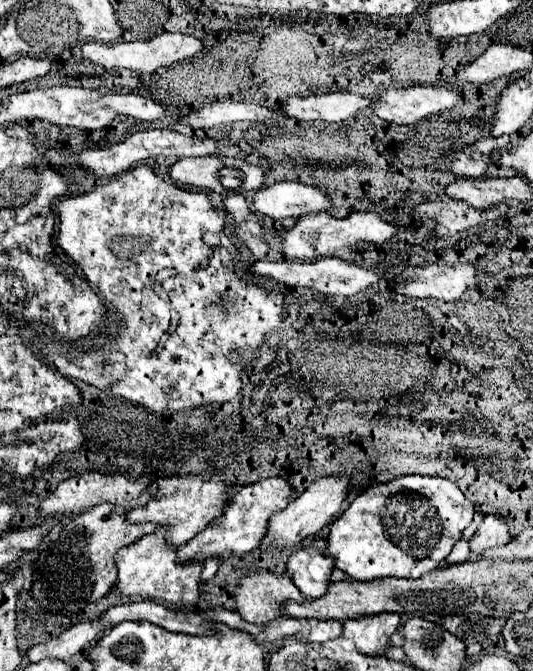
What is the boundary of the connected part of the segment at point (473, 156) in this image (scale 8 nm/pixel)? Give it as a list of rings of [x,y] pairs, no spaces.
[[[467,146],[465,150],[461,150],[457,154],[451,168],[455,174],[461,174],[461,176],[483,178],[483,176],[487,176],[487,170],[491,164],[493,164],[491,154],[481,154],[481,150],[477,146]]]

